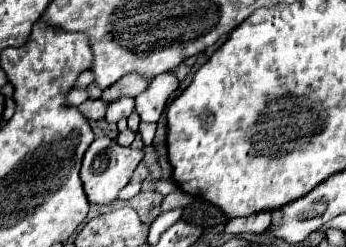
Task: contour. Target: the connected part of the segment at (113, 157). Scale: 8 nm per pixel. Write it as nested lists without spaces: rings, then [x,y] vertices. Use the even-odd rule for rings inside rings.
[[[107,136],[95,138],[89,150],[85,152],[83,166],[81,166],[81,180],[83,180],[83,188],[85,188],[89,202],[91,204],[111,204],[113,200],[117,200],[119,190],[131,180],[133,170],[141,160],[143,160],[143,150],[123,148]]]

